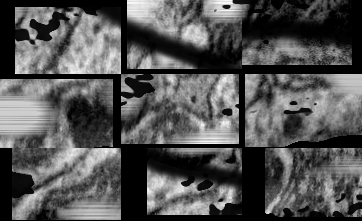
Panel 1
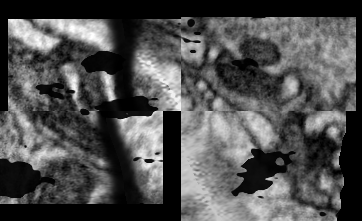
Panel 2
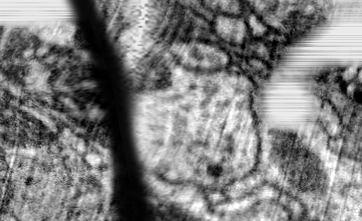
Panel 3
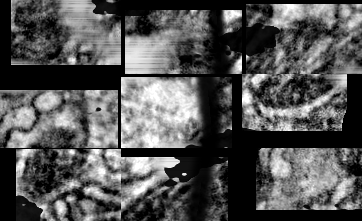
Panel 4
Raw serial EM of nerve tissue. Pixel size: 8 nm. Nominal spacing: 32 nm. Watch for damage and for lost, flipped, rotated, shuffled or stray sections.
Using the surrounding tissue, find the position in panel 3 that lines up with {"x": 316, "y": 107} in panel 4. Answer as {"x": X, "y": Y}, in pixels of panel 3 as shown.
{"x": 0, "y": 154}

